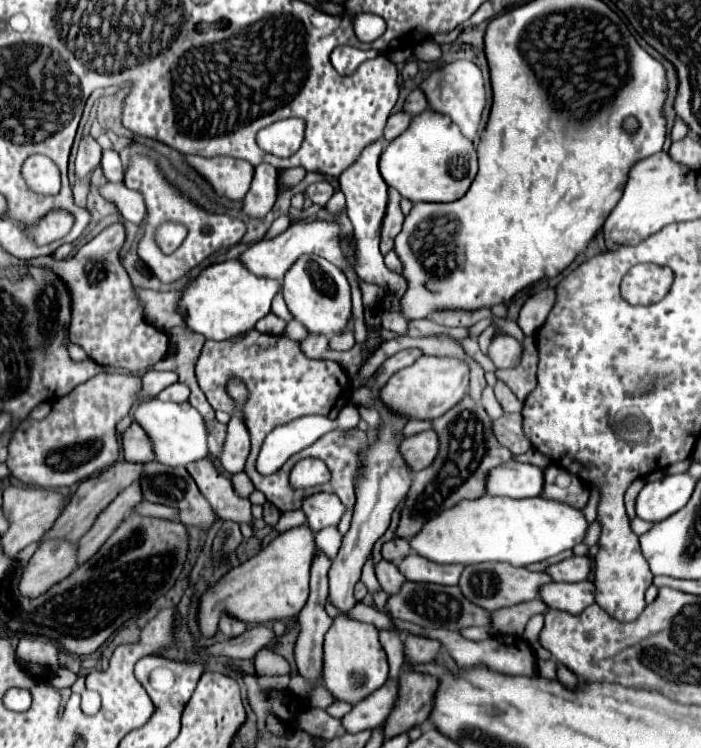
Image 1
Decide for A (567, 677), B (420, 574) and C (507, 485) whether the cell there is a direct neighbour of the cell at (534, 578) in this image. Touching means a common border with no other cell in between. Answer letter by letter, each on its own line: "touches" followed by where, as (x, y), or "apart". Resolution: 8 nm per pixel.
A: apart
B: touches (460, 575)
C: apart

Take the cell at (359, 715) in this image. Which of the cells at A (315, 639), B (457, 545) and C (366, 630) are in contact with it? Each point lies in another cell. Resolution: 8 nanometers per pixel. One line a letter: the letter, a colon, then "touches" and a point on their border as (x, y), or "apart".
A: apart
B: apart
C: touches (372, 692)

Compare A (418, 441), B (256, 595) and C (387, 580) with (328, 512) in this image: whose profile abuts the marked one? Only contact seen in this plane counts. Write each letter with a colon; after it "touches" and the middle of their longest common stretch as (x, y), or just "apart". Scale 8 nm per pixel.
A: apart
B: touches (311, 527)
C: apart

